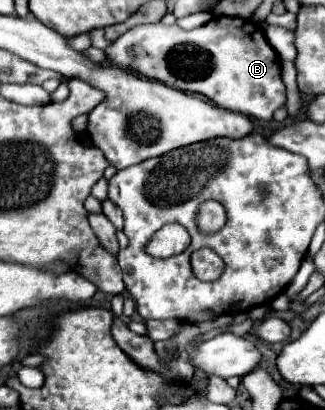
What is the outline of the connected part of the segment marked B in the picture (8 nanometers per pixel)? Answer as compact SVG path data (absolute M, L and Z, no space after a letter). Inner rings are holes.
M217 17L217 19L211 19L207 25L191 29L191 31L185 31L177 25L169 27L163 23L137 25L129 29L125 35L121 35L117 41L113 41L111 49L105 49L105 53L111 63L123 69L137 71L147 79L161 81L169 87L175 87L187 93L205 95L217 107L251 115L253 119L259 119L259 121L271 121L273 113L285 105L285 85L281 81L279 57L267 43L263 29L249 19Z

